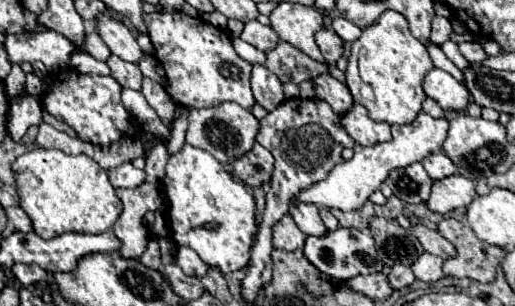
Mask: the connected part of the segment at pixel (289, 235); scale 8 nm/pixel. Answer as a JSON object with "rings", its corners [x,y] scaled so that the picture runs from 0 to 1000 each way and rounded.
{"rings":[[[553,699],[530,739],[530,810],[538,810],[538,817],[557,817],[557,824],[581,817],[581,810],[588,810],[592,778],[596,771],[577,745],[565,699]]]}

